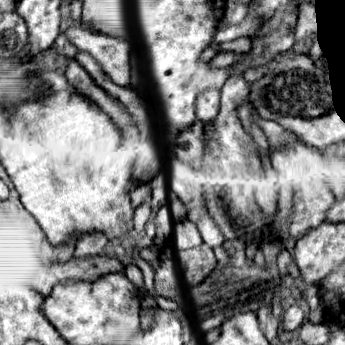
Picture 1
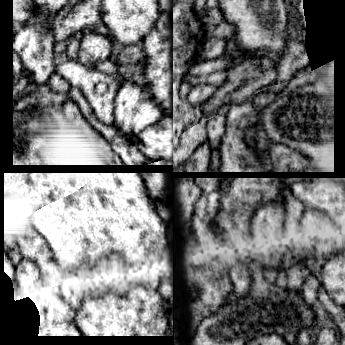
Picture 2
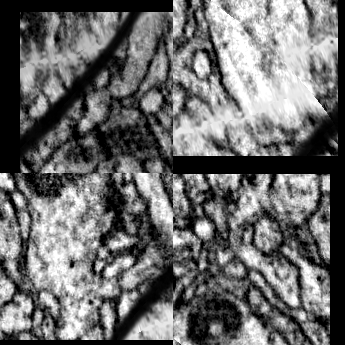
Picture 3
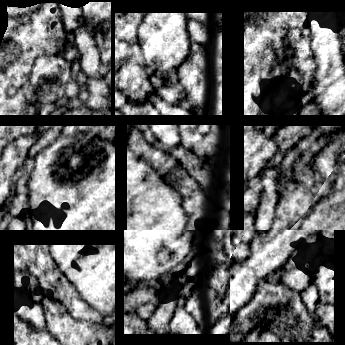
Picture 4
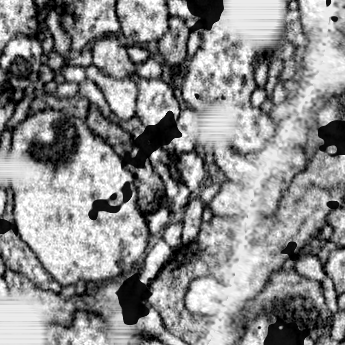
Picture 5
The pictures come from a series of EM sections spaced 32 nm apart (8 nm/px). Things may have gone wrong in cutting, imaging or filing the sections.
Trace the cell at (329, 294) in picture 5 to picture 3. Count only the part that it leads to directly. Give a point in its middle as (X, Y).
(166, 115)

